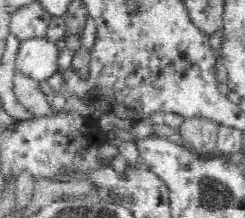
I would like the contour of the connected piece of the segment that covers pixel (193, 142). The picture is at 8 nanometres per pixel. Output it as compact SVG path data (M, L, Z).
M189 118L181 122L179 134L181 134L184 148L189 148L193 155L205 156L217 154L217 134L219 125L208 119Z

